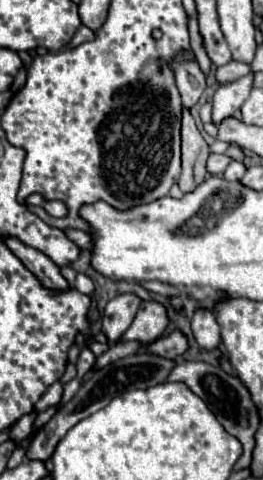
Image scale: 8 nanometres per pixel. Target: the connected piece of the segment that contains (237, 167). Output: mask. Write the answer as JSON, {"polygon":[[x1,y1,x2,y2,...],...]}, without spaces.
{"polygon":[[232,161,232,163,228,165,228,169,224,171,224,179,226,179,226,181,240,181,240,177,244,177,244,173,246,173,244,163]]}

